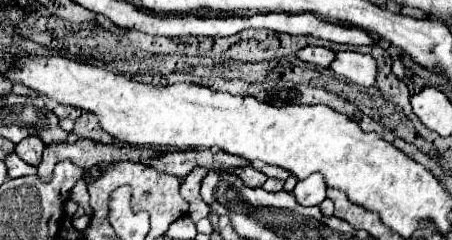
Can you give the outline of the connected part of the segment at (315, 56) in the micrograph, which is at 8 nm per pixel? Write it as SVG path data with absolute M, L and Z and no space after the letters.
M304 47L296 55L302 61L308 61L308 63L312 63L316 67L324 67L324 69L328 69L332 65L334 57L336 57L336 53L330 51L330 49L326 49L326 47Z

